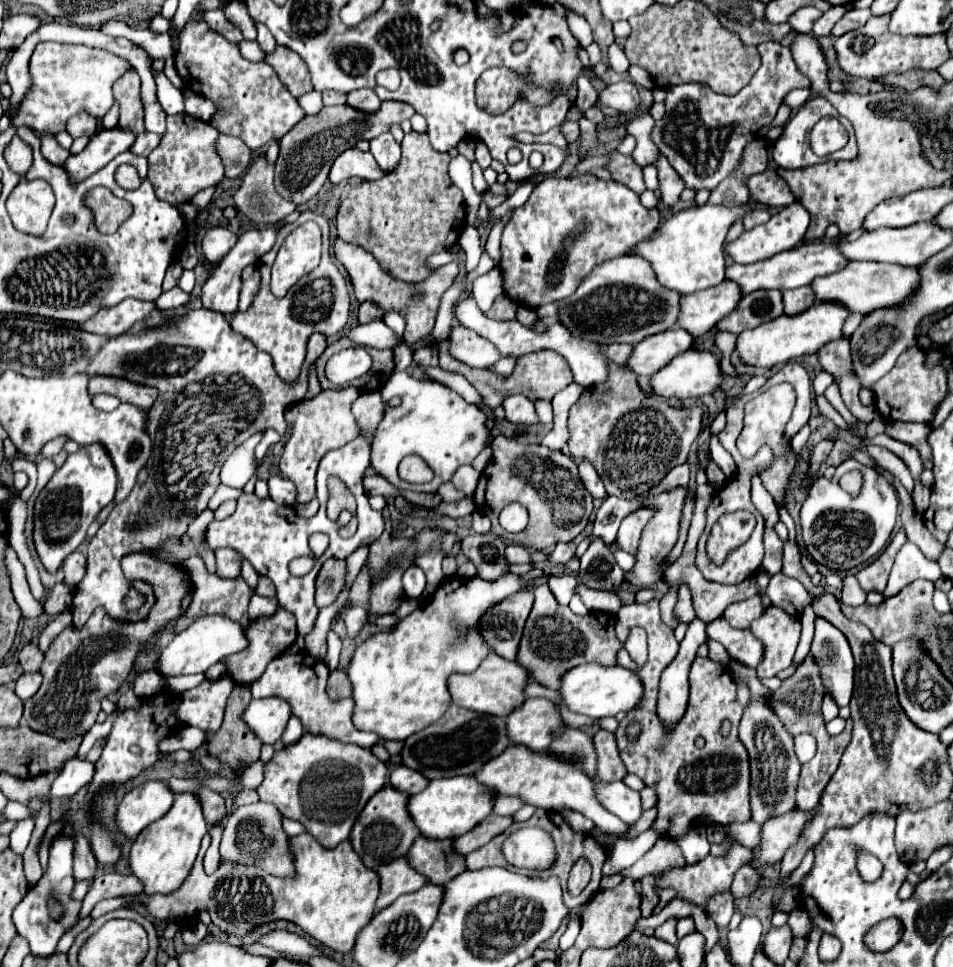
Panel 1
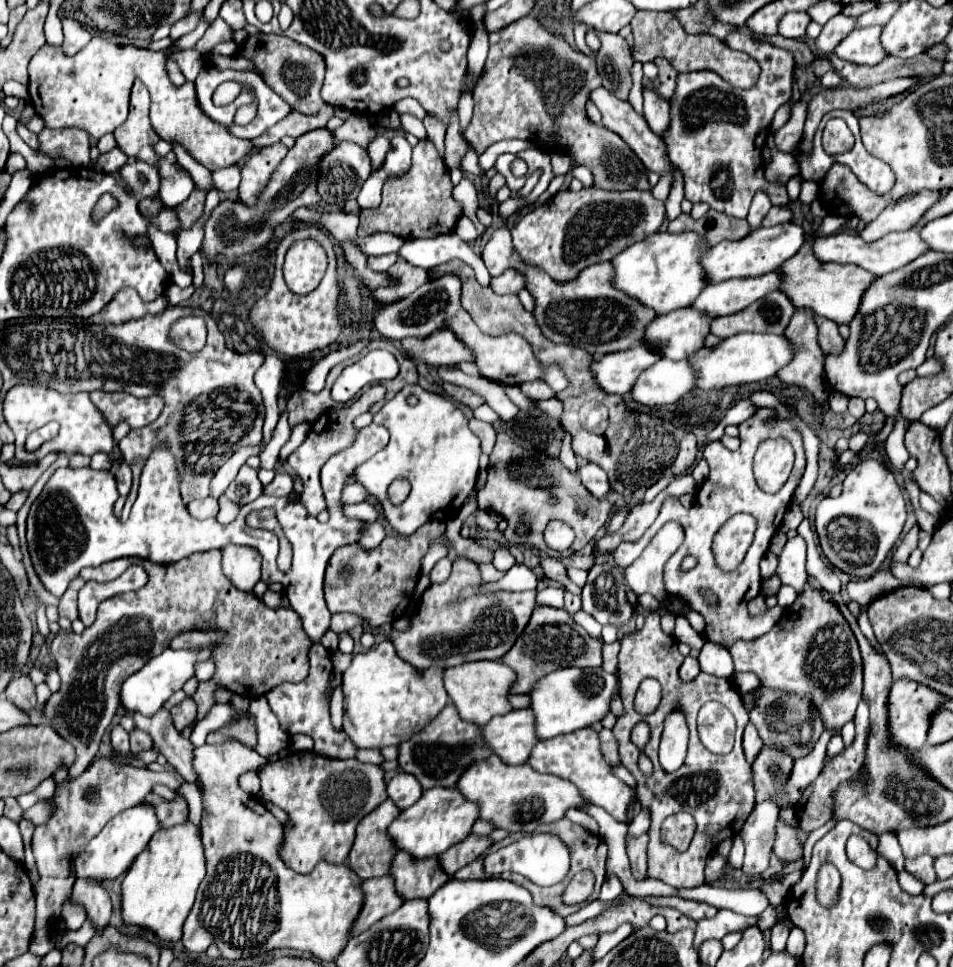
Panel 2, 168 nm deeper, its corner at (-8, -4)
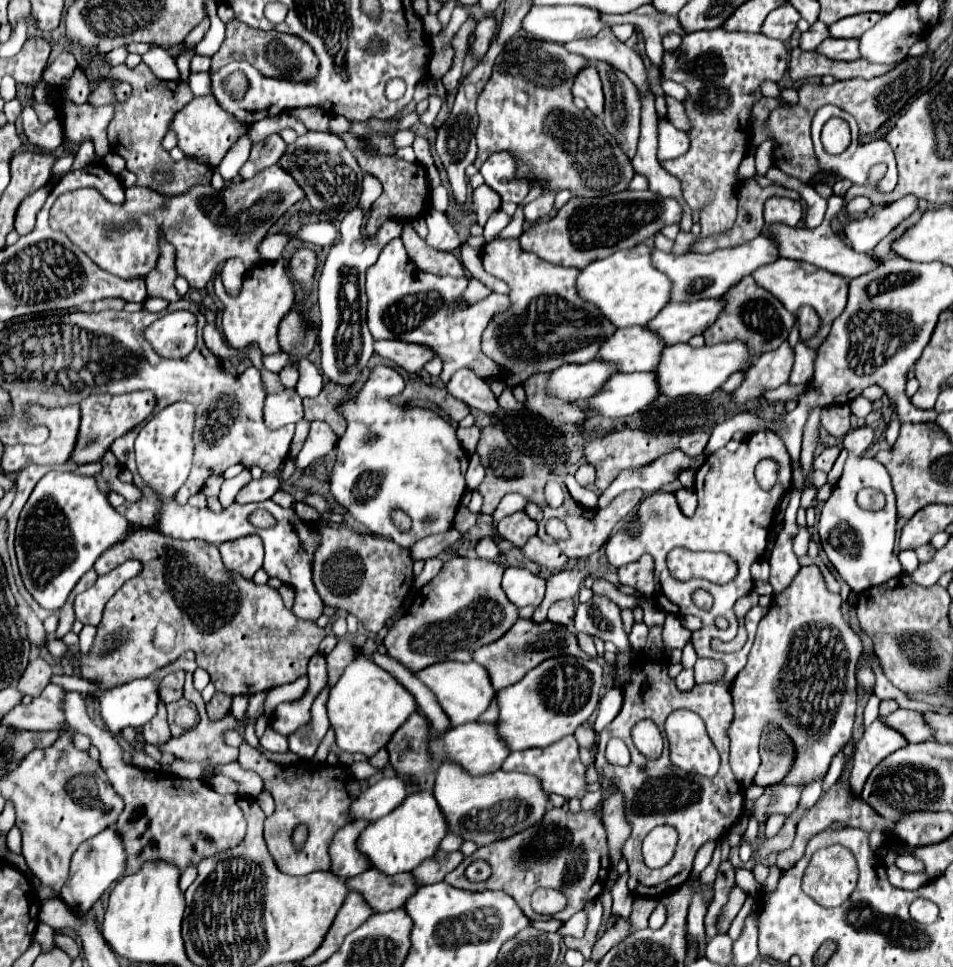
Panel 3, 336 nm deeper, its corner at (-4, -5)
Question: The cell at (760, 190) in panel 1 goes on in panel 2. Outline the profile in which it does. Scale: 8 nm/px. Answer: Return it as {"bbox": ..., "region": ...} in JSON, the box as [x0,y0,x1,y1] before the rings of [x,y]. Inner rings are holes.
{"bbox":[662,25,796,217],"region":[[[744,25],[726,39],[726,45],[746,51],[760,63],[762,73],[758,83],[744,91],[728,87],[720,75],[708,71],[678,75],[676,91],[670,99],[670,127],[662,137],[670,161],[684,173],[688,201],[704,201],[726,215],[746,217],[750,201],[758,191],[764,191],[772,205],[790,205],[786,187],[766,181],[762,149],[766,147],[776,109],[792,97],[796,63],[790,51],[756,41]]]}

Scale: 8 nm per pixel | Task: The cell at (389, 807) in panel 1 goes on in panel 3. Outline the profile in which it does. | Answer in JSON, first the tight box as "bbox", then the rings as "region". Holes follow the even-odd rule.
{"bbox":[330,822,370,880],"region":[[[348,822],[330,842],[330,872],[342,880],[370,870],[370,862],[356,850],[356,838],[368,822]]]}

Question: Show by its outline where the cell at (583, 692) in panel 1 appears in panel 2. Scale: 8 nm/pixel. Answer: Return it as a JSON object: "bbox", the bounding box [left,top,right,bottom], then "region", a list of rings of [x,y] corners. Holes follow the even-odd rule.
{"bbox":[530,669,618,739],"region":[[[558,669],[548,673],[530,691],[532,709],[536,715],[536,733],[540,739],[550,739],[562,733],[572,733],[582,727],[590,727],[602,721],[610,713],[612,695],[618,691],[616,675],[602,669]]]}

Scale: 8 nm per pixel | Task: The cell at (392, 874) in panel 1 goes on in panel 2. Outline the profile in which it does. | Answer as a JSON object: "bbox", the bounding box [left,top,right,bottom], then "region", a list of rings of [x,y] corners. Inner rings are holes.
{"bbox":[354,875,404,935],"region":[[[390,875],[384,877],[372,877],[362,881],[364,889],[364,907],[354,923],[354,935],[370,929],[376,921],[386,917],[388,913],[394,913],[404,899],[398,897],[398,891],[394,889],[394,879]]]}

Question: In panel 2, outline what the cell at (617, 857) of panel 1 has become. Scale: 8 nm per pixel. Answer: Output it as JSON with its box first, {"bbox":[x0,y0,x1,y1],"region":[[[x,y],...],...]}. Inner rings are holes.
{"bbox":[600,875,622,899],"region":[[[608,875],[607,879],[604,881],[604,885],[602,885],[602,893],[600,893],[600,899],[604,899],[604,897],[610,897],[610,899],[614,899],[614,897],[618,897],[618,893],[622,893],[622,883],[620,883],[620,879],[616,879],[615,875]]]}

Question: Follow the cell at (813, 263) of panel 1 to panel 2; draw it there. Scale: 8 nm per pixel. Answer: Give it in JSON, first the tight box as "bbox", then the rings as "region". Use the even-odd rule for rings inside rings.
{"bbox":[692,273,782,317],"region":[[[766,273],[762,277],[744,277],[744,279],[730,279],[718,285],[708,285],[700,297],[692,303],[702,313],[712,317],[732,315],[746,309],[750,303],[762,299],[766,293],[780,289],[782,273]]]}

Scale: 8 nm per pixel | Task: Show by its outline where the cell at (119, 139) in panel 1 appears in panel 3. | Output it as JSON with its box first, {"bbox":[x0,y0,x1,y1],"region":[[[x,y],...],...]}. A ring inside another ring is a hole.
{"bbox":[104,152,126,176],"region":[[[110,152],[110,154],[106,154],[106,158],[104,158],[104,166],[106,166],[112,174],[118,176],[118,174],[126,168],[126,162],[124,162],[124,158],[122,158],[120,154]]]}

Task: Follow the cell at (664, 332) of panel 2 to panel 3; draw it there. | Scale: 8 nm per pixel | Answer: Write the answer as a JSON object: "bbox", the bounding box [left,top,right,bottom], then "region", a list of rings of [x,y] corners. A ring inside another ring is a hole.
{"bbox":[598,326,666,374],"region":[[[630,326],[616,330],[610,340],[600,346],[598,360],[614,364],[620,374],[648,372],[658,364],[662,348],[666,348],[666,344],[660,342],[656,334],[642,326]]]}

